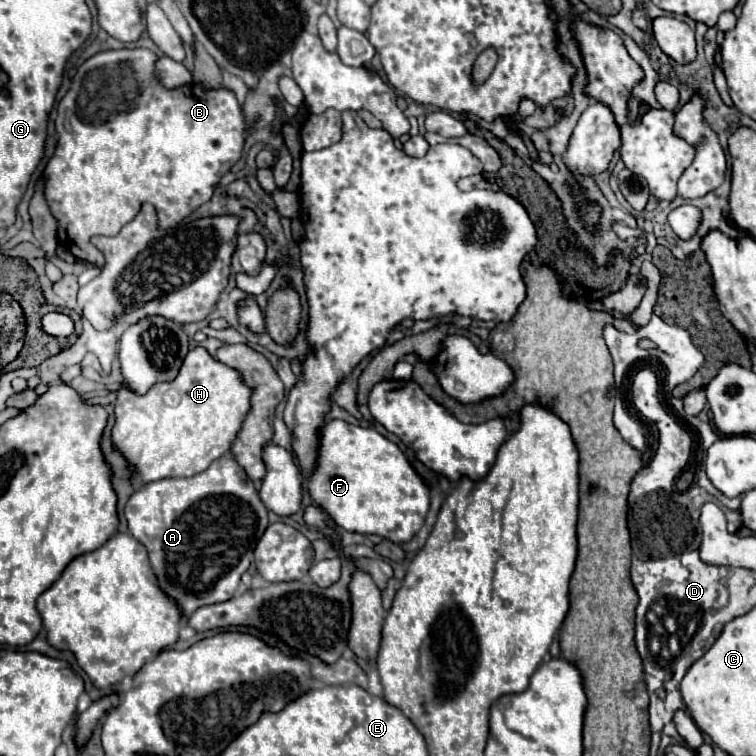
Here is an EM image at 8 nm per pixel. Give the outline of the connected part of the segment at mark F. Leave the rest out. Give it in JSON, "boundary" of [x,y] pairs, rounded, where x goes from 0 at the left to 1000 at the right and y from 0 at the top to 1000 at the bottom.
{"boundary":[[[434,556],[423,569],[423,603],[407,638],[407,651],[450,698],[476,706],[500,706],[521,720],[542,717],[561,696],[569,672],[566,640],[550,627],[524,587],[500,574],[495,566],[479,566],[452,556]]]}

